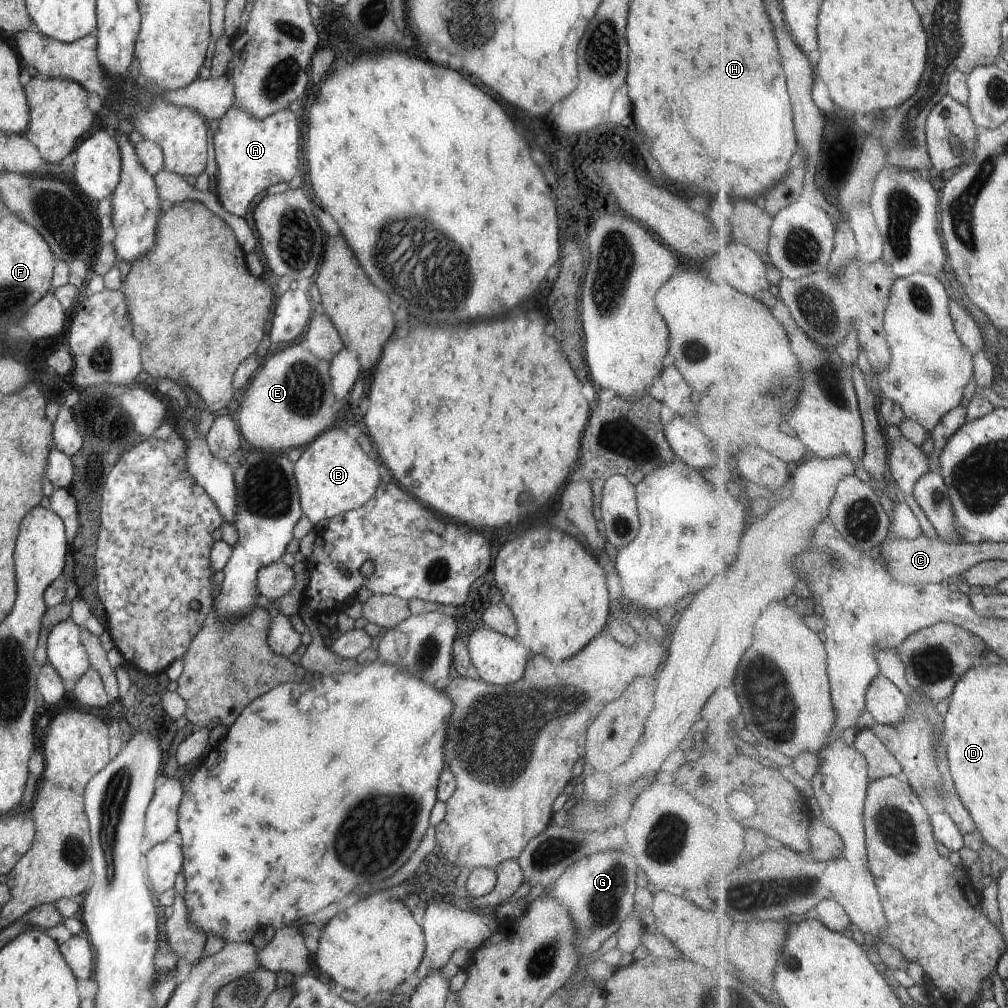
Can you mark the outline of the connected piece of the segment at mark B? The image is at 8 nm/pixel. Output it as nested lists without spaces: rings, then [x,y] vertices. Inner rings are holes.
[[[325,429],[301,451],[292,469],[298,486],[301,512],[311,524],[360,507],[373,496],[380,481],[377,471],[379,462],[369,458],[344,430]]]

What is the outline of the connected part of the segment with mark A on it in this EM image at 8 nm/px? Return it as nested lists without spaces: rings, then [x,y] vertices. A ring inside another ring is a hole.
[[[231,105],[227,109],[227,112],[219,119],[218,127],[210,135],[218,168],[217,177],[215,177],[215,196],[223,210],[236,217],[243,217],[255,194],[265,190],[271,184],[288,183],[293,178],[297,172],[297,166],[303,164],[302,154],[299,151],[299,122],[297,119],[295,112],[287,107],[276,110],[262,119],[252,117],[245,109],[236,109],[235,105]]]

